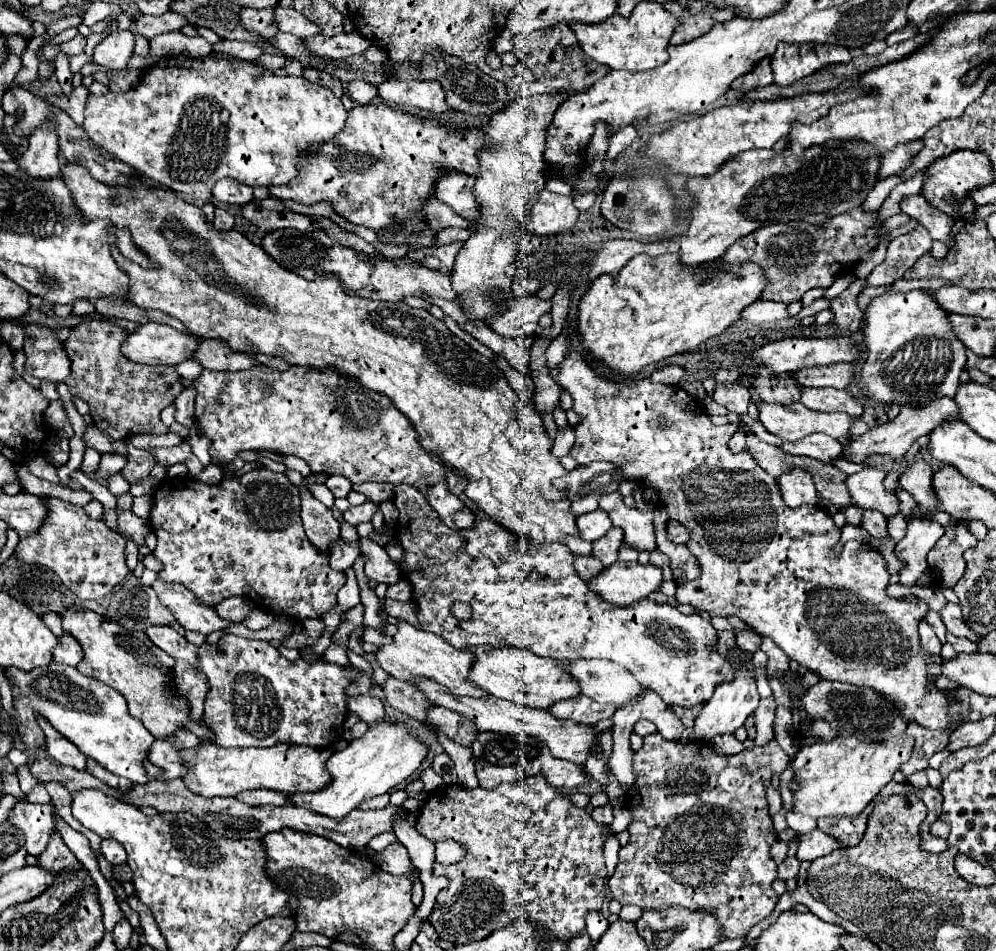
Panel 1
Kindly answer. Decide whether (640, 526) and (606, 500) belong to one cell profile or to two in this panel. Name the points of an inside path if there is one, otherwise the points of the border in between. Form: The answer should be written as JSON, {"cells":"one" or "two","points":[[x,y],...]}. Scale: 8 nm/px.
{"cells":"one","points":[[622,511]]}

